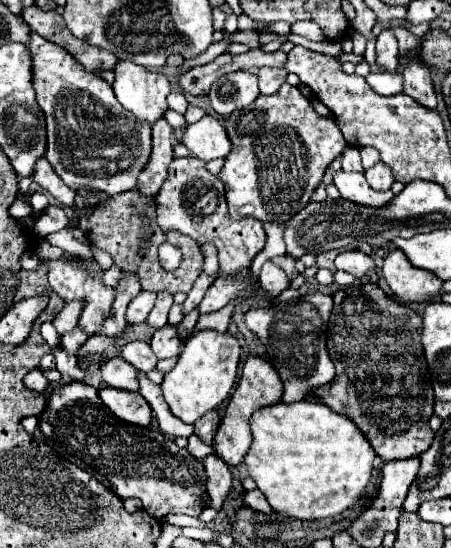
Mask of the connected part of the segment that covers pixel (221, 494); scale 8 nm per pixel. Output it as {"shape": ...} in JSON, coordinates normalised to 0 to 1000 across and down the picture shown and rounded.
{"shape":[[[466,828],[452,839],[452,854],[457,854],[457,887],[461,887],[461,905],[470,912],[470,923],[457,927],[452,938],[443,938],[439,949],[448,953],[466,953],[475,949],[483,927],[492,923],[492,916],[501,912],[501,905],[514,898],[514,865],[506,858],[506,850],[475,828]]]}

